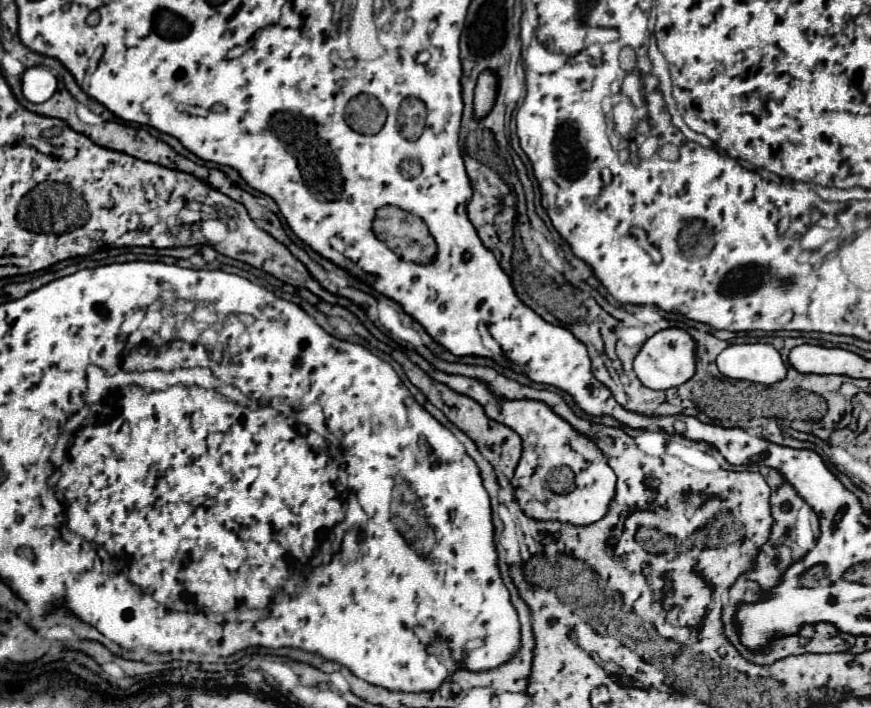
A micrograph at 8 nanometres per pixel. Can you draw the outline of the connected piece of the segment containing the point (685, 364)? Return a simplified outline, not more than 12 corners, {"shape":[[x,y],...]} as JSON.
{"shape":[[681,328],[651,336],[633,362],[641,383],[667,390],[695,374]]}

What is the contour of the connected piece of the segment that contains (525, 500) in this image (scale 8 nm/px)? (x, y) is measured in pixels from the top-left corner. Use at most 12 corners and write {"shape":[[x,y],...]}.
{"shape":[[431,370],[521,436],[525,516],[589,526],[617,478],[593,440],[543,402],[499,400]]}

